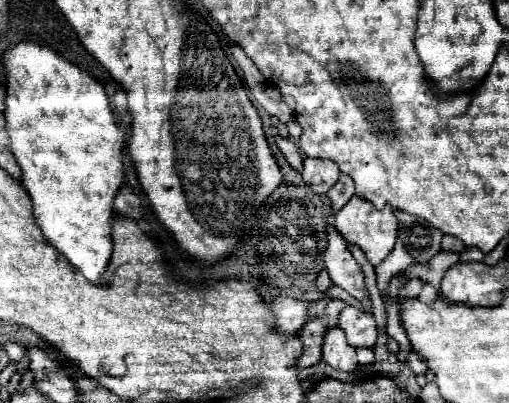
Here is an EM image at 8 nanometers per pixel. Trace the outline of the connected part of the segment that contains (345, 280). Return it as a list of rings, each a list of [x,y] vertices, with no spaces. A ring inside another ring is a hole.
[[[330,224],[330,236],[326,242],[328,242],[328,246],[326,246],[326,252],[322,254],[322,260],[324,260],[324,266],[326,266],[332,282],[336,286],[344,288],[354,298],[358,298],[368,310],[372,310],[368,290],[364,286],[364,272],[362,272],[360,264],[352,258],[344,238],[332,224]]]

